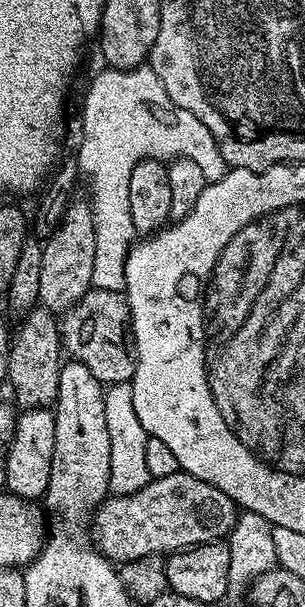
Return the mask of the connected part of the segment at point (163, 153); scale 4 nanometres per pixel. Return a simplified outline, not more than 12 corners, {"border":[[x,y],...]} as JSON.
{"border":[[150,66],[105,67],[76,160],[94,218],[92,287],[124,291],[130,170],[185,156],[226,171],[214,134]]}

